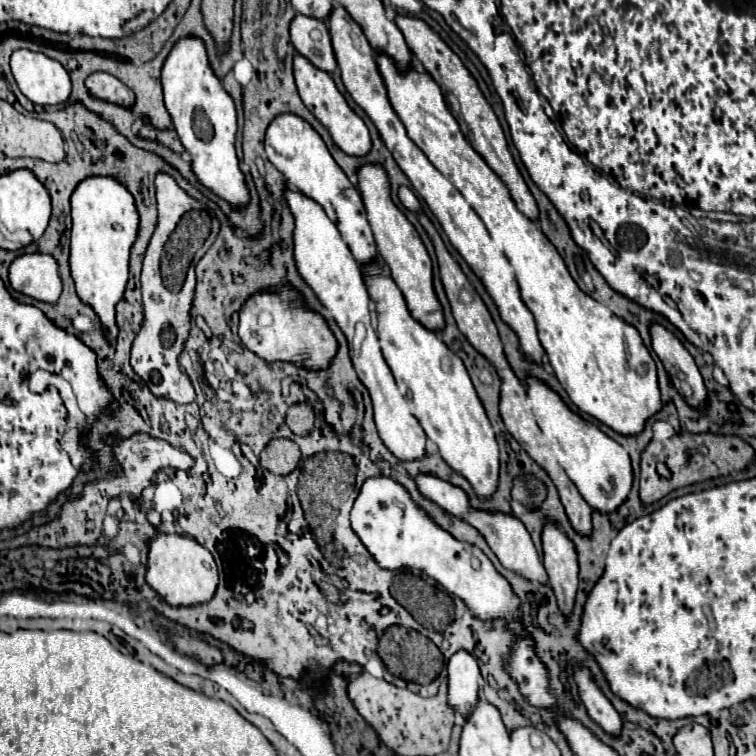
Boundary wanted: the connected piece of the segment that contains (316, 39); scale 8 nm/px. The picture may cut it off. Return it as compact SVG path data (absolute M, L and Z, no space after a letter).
M298 13L290 23L290 37L296 51L310 59L316 67L328 73L336 69L326 21Z

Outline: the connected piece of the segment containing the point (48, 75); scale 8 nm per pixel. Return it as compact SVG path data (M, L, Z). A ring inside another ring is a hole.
M18 49L12 53L10 67L18 89L38 105L60 105L70 101L72 83L56 59L44 53L34 53L28 49Z

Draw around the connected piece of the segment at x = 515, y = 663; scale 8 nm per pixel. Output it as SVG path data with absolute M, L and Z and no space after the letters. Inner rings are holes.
M520 639L516 643L514 653L510 655L508 663L510 675L516 679L520 685L522 695L538 707L548 707L556 705L556 699L548 691L548 679L546 679L546 669L544 665L536 659L532 641L530 639Z

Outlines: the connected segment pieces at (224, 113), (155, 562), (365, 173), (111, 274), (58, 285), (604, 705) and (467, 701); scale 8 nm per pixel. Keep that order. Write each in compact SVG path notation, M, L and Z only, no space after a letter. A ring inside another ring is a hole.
M180 37L174 47L170 49L164 67L162 67L162 87L164 87L164 101L166 109L172 117L172 125L182 141L182 145L194 155L192 169L198 181L212 189L218 197L230 201L234 207L242 207L248 203L248 189L244 185L244 175L238 167L238 157L234 151L234 137L236 137L236 105L228 91L224 89L222 81L210 67L206 43L200 37ZM202 109L210 123L214 125L212 139L200 139L194 131L194 111Z
M160 533L150 543L148 553L148 585L172 607L196 607L210 601L218 587L218 571L214 557L208 549L198 545L194 539L182 537L180 533Z
M366 163L366 165L358 167L356 175L358 175L356 187L358 187L360 195L362 195L366 217L368 217L368 223L372 227L378 253L384 259L384 263L388 265L392 279L400 287L412 317L416 321L420 321L426 329L432 329L432 331L442 329L444 327L444 317L442 317L442 307L440 307L438 297L436 297L434 287L432 287L432 261L430 261L430 255L428 255L420 235L416 233L414 225L394 205L394 201L390 197L390 181L388 181L386 169L380 163Z
M94 175L78 183L70 197L72 205L72 239L70 239L70 271L78 297L92 305L100 315L104 331L110 339L118 335L114 307L122 299L128 283L130 247L136 241L140 215L132 193L110 175Z
M24 253L10 265L10 283L38 301L54 303L62 293L62 279L54 255Z
M586 669L574 671L574 681L578 683L580 699L594 723L598 723L608 735L616 737L622 731L622 717L612 707L612 703L602 695L598 685L592 681L592 675Z
M466 651L454 653L448 661L448 707L468 719L476 699L480 699L480 683L476 659Z

